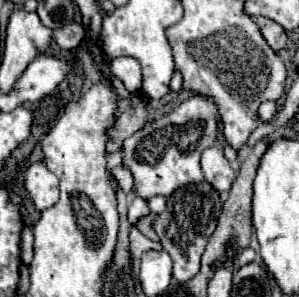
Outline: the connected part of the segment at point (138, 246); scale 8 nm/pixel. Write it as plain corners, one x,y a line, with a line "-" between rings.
135,227
131,229
131,233
129,233
129,239
131,239
131,253
133,253
133,267
137,267
139,265
139,255
143,255
145,251
149,251
149,249
157,249
159,247
159,243
155,243
155,241
149,241
145,235
141,235

